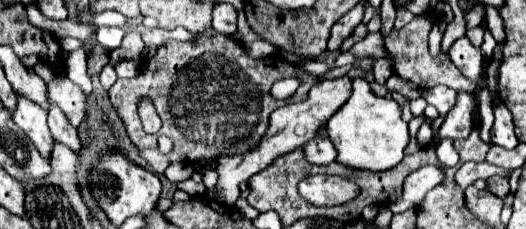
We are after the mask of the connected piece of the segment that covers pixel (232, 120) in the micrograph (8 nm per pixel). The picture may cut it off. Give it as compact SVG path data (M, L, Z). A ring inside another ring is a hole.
M214 34L212 38L198 38L196 42L176 42L168 40L164 46L158 48L154 58L148 58L142 68L140 76L132 80L116 80L110 88L108 96L112 106L116 108L120 120L124 122L130 140L140 150L142 158L152 166L156 174L162 174L170 162L198 162L202 158L220 158L220 156L234 156L240 152L250 150L268 128L270 114L286 104L288 100L276 100L270 94L270 86L276 80L300 76L300 88L288 98L290 102L304 100L308 90L316 84L316 78L306 74L294 64L282 62L276 66L268 60L254 60L246 56L240 42ZM142 98L152 100L156 112L162 118L162 128L158 134L146 134L140 130L140 124L134 132L134 120L138 118L138 102ZM164 134L174 142L170 154L160 154L158 150L158 136Z

